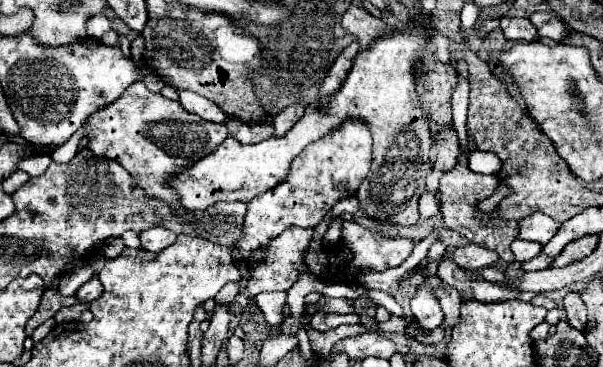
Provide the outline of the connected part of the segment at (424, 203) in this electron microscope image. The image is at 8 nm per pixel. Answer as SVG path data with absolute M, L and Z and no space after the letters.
M423 193L421 199L419 199L419 221L427 221L431 217L435 217L439 213L439 207L437 207L437 201L435 201L435 195L433 193Z

